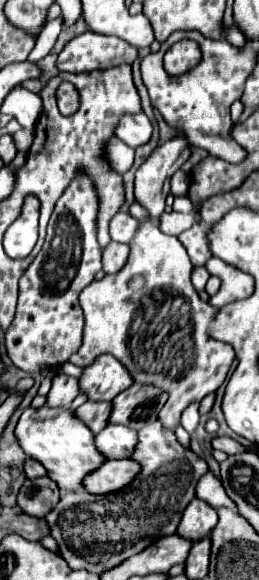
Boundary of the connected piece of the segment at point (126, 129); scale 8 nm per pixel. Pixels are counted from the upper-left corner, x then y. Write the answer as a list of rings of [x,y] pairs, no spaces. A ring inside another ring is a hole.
[[[139,112],[135,116],[121,116],[119,124],[115,126],[115,136],[131,148],[137,148],[151,138],[151,130],[151,122],[143,112]]]

